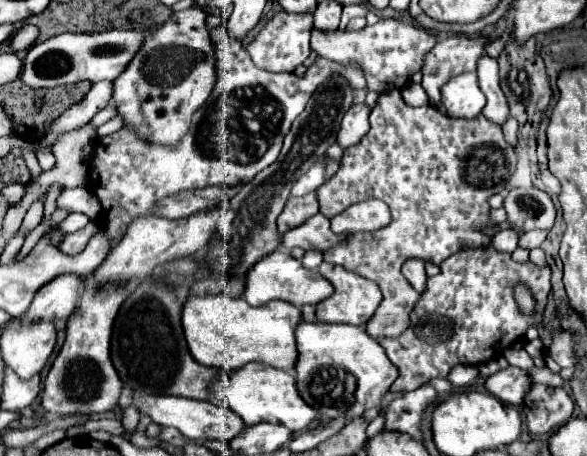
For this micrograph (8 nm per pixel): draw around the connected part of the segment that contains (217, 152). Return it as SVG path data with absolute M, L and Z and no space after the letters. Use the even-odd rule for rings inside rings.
M224 23L212 29L210 37L216 45L218 79L212 97L194 111L190 129L180 143L174 147L146 143L126 125L98 139L94 145L90 185L100 199L106 231L118 241L126 233L128 223L138 215L152 215L154 203L162 197L218 183L230 187L230 183L242 183L242 179L250 181L256 173L272 165L278 159L282 141L294 119L304 111L310 95L326 83L330 75L344 75L352 89L366 87L364 71L354 63L344 67L326 57L318 57L302 77L296 73L272 73L254 67L242 43L230 39Z

